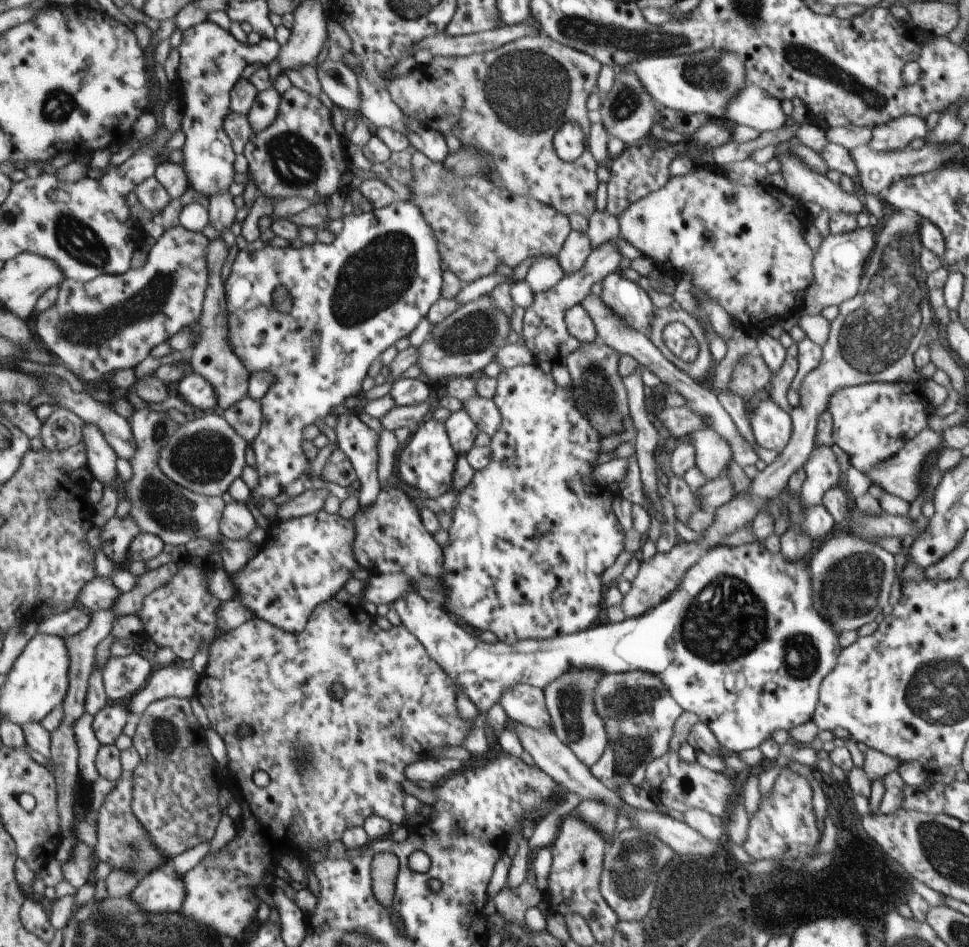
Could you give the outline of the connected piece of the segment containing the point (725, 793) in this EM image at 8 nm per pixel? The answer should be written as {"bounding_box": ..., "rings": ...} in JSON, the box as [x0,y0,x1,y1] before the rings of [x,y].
{"bounding_box":[645,749,734,819],"rings":[[[668,749],[664,756],[648,764],[645,780],[650,785],[650,798],[676,812],[702,809],[725,819],[729,815],[730,798],[734,794],[734,785],[728,778],[729,775],[708,770],[698,763],[682,762],[678,756],[679,754]]]}

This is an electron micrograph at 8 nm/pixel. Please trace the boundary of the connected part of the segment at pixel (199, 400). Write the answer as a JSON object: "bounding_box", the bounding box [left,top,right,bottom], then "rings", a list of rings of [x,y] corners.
{"bounding_box":[179,372,220,412],"rings":[[[196,372],[190,374],[186,380],[182,380],[179,384],[179,392],[191,406],[196,406],[205,412],[219,410],[220,396],[216,388]]]}

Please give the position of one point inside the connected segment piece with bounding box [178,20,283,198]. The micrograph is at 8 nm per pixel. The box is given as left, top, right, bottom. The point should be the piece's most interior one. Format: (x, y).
(212, 60)

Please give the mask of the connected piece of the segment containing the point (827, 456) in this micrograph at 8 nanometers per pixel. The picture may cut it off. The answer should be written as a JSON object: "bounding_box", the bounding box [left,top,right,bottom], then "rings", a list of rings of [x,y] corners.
{"bounding_box":[800,446,840,506],"rings":[[[816,446],[803,468],[806,479],[803,482],[800,502],[804,506],[820,506],[824,494],[832,487],[838,487],[840,467],[836,456],[828,446]]]}

